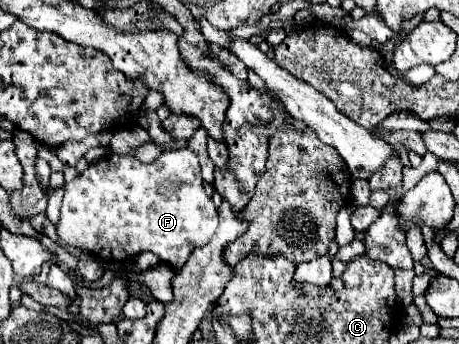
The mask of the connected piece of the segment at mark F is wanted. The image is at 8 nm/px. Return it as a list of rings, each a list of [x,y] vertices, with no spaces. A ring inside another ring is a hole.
[[[167,149],[151,163],[141,163],[131,155],[105,155],[91,163],[85,173],[77,175],[71,183],[65,183],[65,195],[61,203],[61,221],[57,225],[59,237],[73,247],[89,249],[93,255],[107,261],[129,261],[143,251],[151,251],[161,257],[165,265],[177,273],[193,249],[207,245],[217,229],[217,211],[207,197],[201,177],[201,165],[197,153],[191,149]]]

